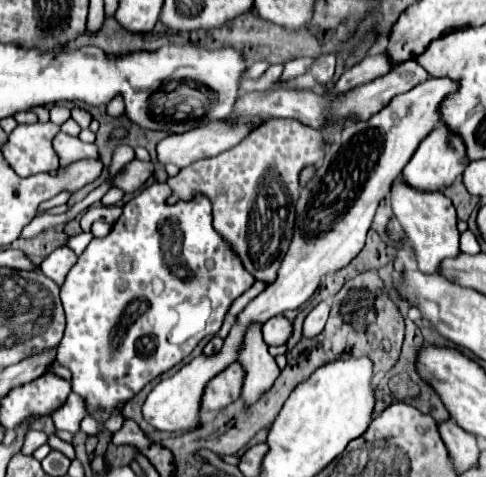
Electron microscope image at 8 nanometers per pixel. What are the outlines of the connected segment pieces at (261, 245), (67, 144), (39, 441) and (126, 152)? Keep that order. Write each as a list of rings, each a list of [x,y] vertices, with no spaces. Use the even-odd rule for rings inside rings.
[[[276,120],[266,122],[252,130],[244,142],[236,144],[234,148],[214,156],[198,160],[196,164],[190,164],[182,168],[174,178],[168,178],[168,186],[172,188],[172,196],[176,200],[192,200],[196,194],[206,196],[212,202],[212,214],[214,214],[214,230],[230,244],[230,248],[240,258],[242,266],[260,282],[272,284],[276,280],[278,268],[282,258],[286,256],[292,234],[294,234],[294,220],[296,220],[296,202],[300,196],[300,184],[298,174],[304,166],[314,164],[324,158],[326,142],[322,132],[312,130],[308,126],[300,126],[300,122],[288,122],[288,120]]]
[[[58,134],[54,138],[54,150],[60,156],[60,166],[66,168],[72,162],[84,160],[84,158],[96,158],[96,146],[94,144],[84,144],[80,138],[72,138],[68,134]]]
[[[32,430],[32,432],[28,432],[26,436],[24,436],[24,444],[22,444],[22,454],[26,454],[26,456],[32,456],[32,452],[38,448],[38,446],[42,446],[42,444],[46,444],[46,440],[48,440],[48,436],[44,434],[44,432],[36,432],[36,430]]]
[[[118,146],[116,152],[114,152],[114,156],[112,156],[112,166],[110,166],[108,178],[114,176],[114,172],[120,172],[120,168],[126,166],[126,164],[128,164],[130,160],[134,160],[134,158],[135,153],[130,146]]]

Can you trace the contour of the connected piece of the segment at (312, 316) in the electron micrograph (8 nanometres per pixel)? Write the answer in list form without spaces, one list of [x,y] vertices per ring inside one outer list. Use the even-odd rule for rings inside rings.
[[[320,302],[304,320],[304,328],[302,328],[302,336],[304,338],[314,338],[324,330],[324,324],[328,320],[328,312],[330,312],[330,304],[328,302]]]

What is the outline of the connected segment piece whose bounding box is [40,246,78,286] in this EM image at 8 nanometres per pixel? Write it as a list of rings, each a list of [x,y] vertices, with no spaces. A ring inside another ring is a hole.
[[[60,246],[60,248],[56,248],[50,256],[44,258],[44,262],[40,264],[40,268],[42,268],[42,272],[44,272],[50,280],[54,280],[54,282],[60,286],[60,284],[64,282],[66,274],[68,274],[68,270],[76,264],[76,260],[78,260],[78,256],[74,254],[72,248]]]

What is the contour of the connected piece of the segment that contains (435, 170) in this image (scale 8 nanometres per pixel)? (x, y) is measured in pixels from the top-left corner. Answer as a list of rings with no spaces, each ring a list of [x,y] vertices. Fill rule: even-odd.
[[[438,124],[418,146],[414,152],[412,160],[408,166],[402,170],[402,180],[414,186],[416,190],[444,190],[450,186],[456,178],[462,176],[462,170],[468,166],[468,156],[466,156],[466,146],[460,134],[448,130],[448,126]]]

